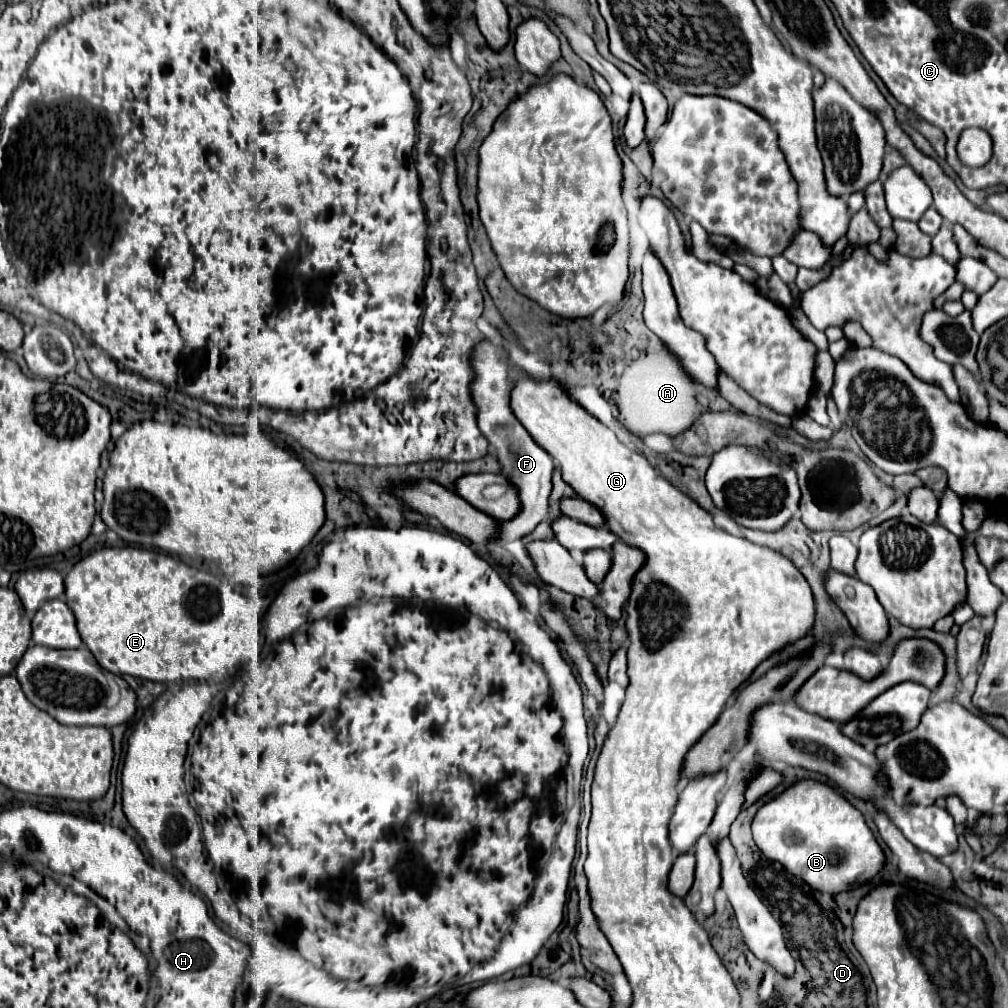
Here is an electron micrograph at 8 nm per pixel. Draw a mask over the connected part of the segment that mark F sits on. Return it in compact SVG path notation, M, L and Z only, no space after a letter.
M481 341L475 351L473 351L473 367L475 367L475 381L471 383L473 391L473 401L479 409L477 421L481 433L489 439L491 449L497 453L501 465L503 465L503 475L513 481L513 485L519 489L521 497L521 511L517 517L509 521L501 521L499 529L499 543L509 543L513 539L521 539L527 533L531 533L545 517L549 511L549 493L551 493L551 473L553 473L553 461L545 449L541 449L533 437L527 433L525 427L517 421L509 407L509 393L515 385L515 367L509 363L501 361L501 351L491 343L491 341Z

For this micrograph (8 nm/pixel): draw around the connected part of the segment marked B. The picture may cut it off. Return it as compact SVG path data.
M803 779L759 807L753 823L753 841L767 859L779 861L791 875L801 877L821 893L849 891L883 869L885 855L857 811L835 787Z

